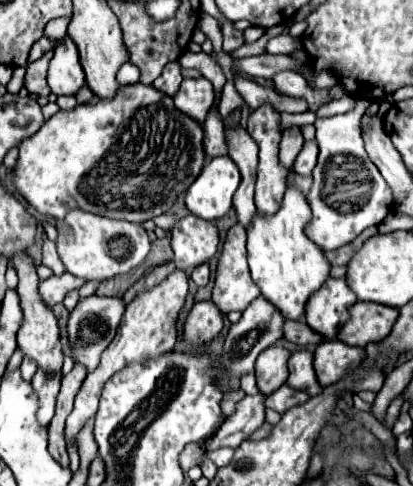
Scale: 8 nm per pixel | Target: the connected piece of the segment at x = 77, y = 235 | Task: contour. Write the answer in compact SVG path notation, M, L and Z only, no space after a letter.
M70 210L64 220L56 222L56 228L58 228L56 246L58 246L58 254L66 270L84 280L110 280L120 274L126 274L134 270L136 266L140 266L150 252L150 240L146 236L146 230L140 224L132 224L124 220L110 220L110 218L102 218L84 210Z

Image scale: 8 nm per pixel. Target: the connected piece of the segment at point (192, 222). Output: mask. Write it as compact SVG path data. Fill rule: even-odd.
M188 214L172 228L174 264L184 272L192 272L196 266L208 262L218 248L218 230L214 222L194 218Z

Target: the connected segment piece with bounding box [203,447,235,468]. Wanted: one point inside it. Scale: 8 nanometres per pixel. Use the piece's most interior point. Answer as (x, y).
(223, 456)

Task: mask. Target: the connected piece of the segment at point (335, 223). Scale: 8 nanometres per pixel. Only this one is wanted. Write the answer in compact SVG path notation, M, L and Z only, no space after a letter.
M356 100L354 110L338 116L316 118L314 122L320 154L312 172L314 182L306 196L312 210L306 236L322 250L336 250L352 242L368 226L378 226L392 206L392 192L378 168L368 158L360 134L360 118L368 106L370 102Z

